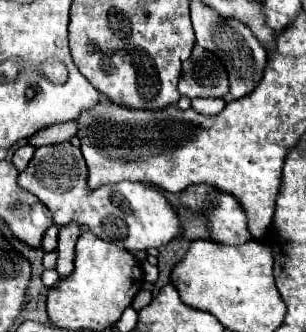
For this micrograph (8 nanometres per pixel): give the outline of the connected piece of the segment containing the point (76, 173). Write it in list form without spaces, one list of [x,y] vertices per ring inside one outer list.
[[[71,142],[39,146],[25,172],[19,174],[19,186],[35,194],[51,210],[57,226],[77,222],[89,228],[95,236],[117,242],[127,252],[146,251],[154,244],[167,244],[179,234],[179,218],[155,186],[141,182],[119,182],[97,190],[87,190],[85,160],[81,150]]]

